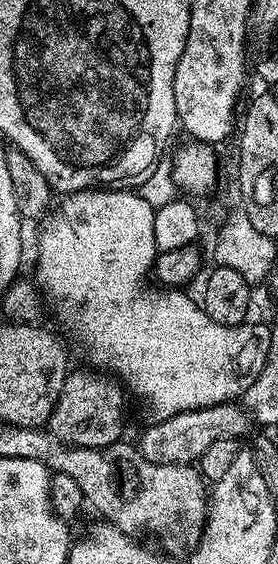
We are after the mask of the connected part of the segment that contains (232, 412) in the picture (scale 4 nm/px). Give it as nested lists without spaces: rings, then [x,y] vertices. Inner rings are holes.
[[[213,403],[204,409],[185,411],[164,421],[148,424],[148,429],[137,440],[138,452],[155,465],[189,465],[198,462],[205,450],[217,439],[239,441],[252,432],[253,418],[246,408],[235,403]],[[247,433],[247,434],[246,434]]]

